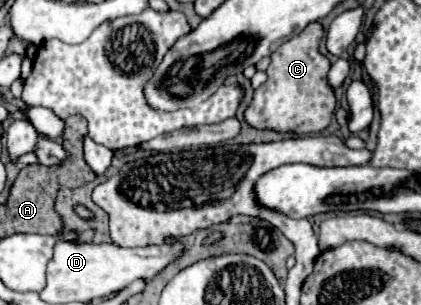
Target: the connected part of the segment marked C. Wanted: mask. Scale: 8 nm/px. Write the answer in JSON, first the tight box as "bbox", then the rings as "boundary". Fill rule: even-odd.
{"bbox":[244,24,334,134],"boundary":[[[308,24],[300,34],[284,42],[272,56],[266,70],[268,80],[254,92],[252,102],[244,110],[244,120],[258,130],[274,130],[280,134],[318,134],[328,128],[334,116],[334,92],[326,84],[330,62],[318,52],[322,26]]]}

